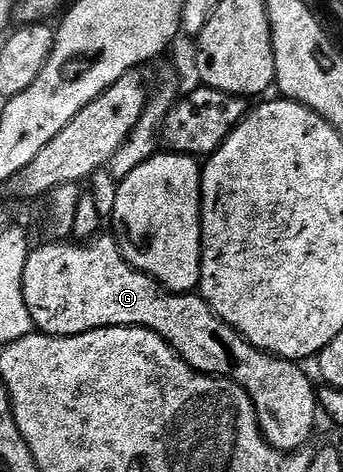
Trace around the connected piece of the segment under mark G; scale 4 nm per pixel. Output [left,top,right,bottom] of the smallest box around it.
[25,233,321,453]

